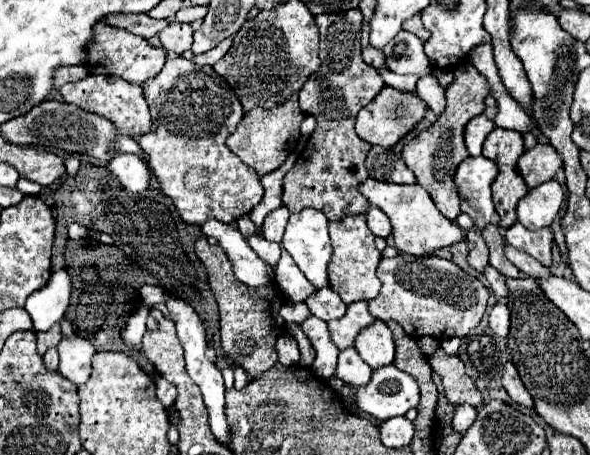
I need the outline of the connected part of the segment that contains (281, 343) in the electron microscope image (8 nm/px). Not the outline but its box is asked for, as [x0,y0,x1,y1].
[276,335,300,367]

